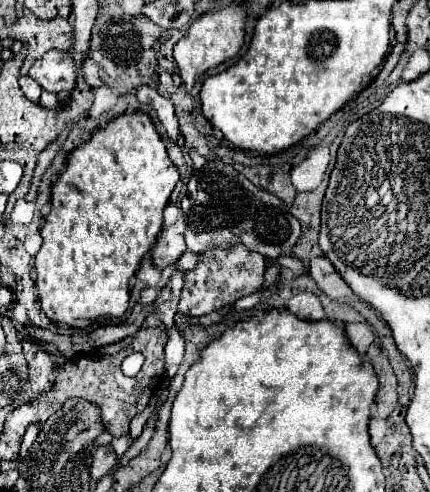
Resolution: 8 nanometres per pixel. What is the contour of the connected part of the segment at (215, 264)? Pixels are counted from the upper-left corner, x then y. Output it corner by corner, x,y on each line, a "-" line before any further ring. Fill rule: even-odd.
235,244
231,248
211,248
201,254
201,262
195,270
185,274
185,286
181,292
181,302
177,312
183,316
205,316
211,314
225,304
231,304
243,296
257,292
263,286
263,274
269,262
261,254
253,254
245,250
243,244

